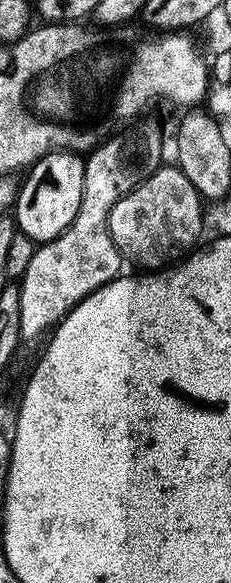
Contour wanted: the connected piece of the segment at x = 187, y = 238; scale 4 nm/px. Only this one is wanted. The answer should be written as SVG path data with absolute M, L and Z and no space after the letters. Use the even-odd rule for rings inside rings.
M160 167L154 173L148 173L121 199L117 199L113 211L109 211L107 230L119 249L119 254L130 264L132 261L133 264L140 265L143 268L140 270L143 271L159 271L178 262L200 244L199 236L203 233L203 221L205 225L205 205L198 191L194 189L193 183L178 167L172 167L172 169Z

